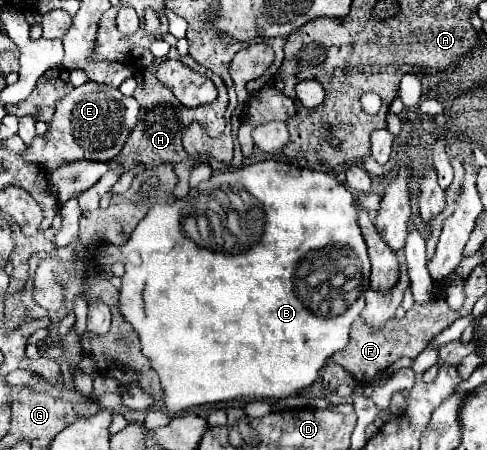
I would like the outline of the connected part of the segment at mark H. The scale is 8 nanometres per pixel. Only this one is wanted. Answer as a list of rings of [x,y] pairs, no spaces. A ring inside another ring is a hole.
[[[145,67],[145,69],[135,73],[137,89],[135,89],[133,97],[141,105],[139,119],[137,119],[137,125],[133,127],[133,131],[131,131],[131,135],[129,135],[129,139],[127,139],[123,151],[121,151],[121,155],[119,155],[119,159],[109,161],[109,167],[119,167],[123,173],[127,173],[135,165],[141,165],[145,169],[153,169],[159,163],[173,163],[175,171],[179,175],[179,191],[187,191],[185,187],[189,187],[187,179],[189,179],[191,163],[187,163],[187,157],[185,157],[185,151],[183,151],[183,145],[181,145],[181,137],[183,137],[183,133],[187,131],[187,127],[191,123],[199,123],[199,125],[205,127],[205,131],[211,137],[219,137],[223,133],[223,129],[225,129],[223,111],[227,109],[227,105],[207,103],[207,105],[201,105],[199,109],[185,109],[167,87],[157,83],[155,69],[157,67]]]

